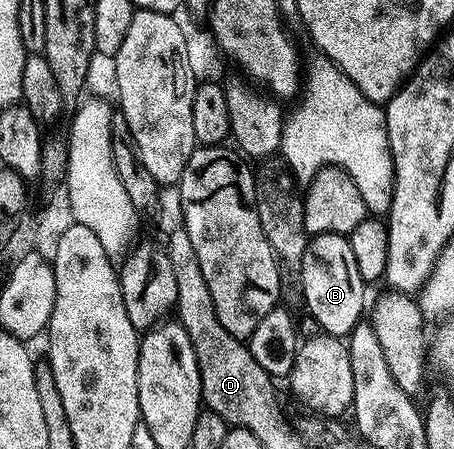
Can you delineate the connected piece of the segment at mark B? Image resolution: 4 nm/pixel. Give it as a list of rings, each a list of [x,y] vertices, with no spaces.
[[[339,232],[316,233],[306,243],[301,267],[301,294],[308,315],[313,316],[320,331],[338,338],[348,337],[362,323],[361,311],[366,311],[365,288],[367,281],[355,266],[348,239]]]

